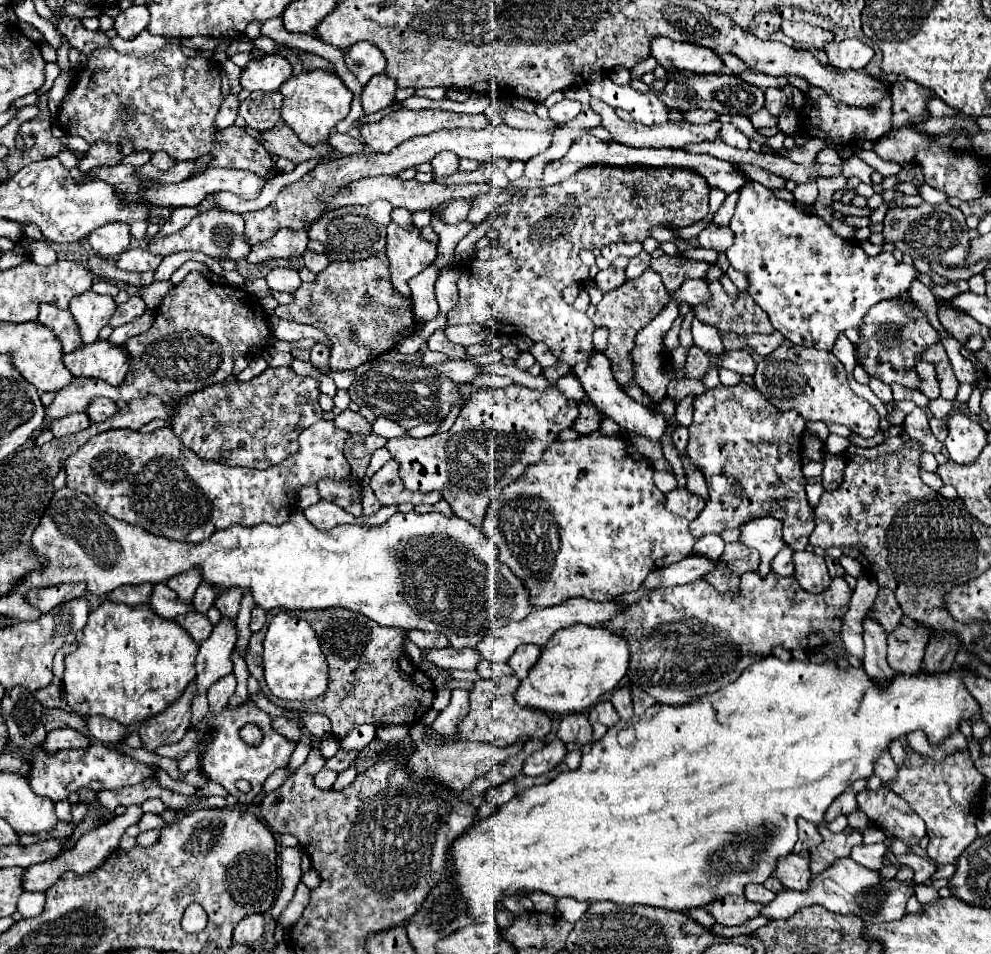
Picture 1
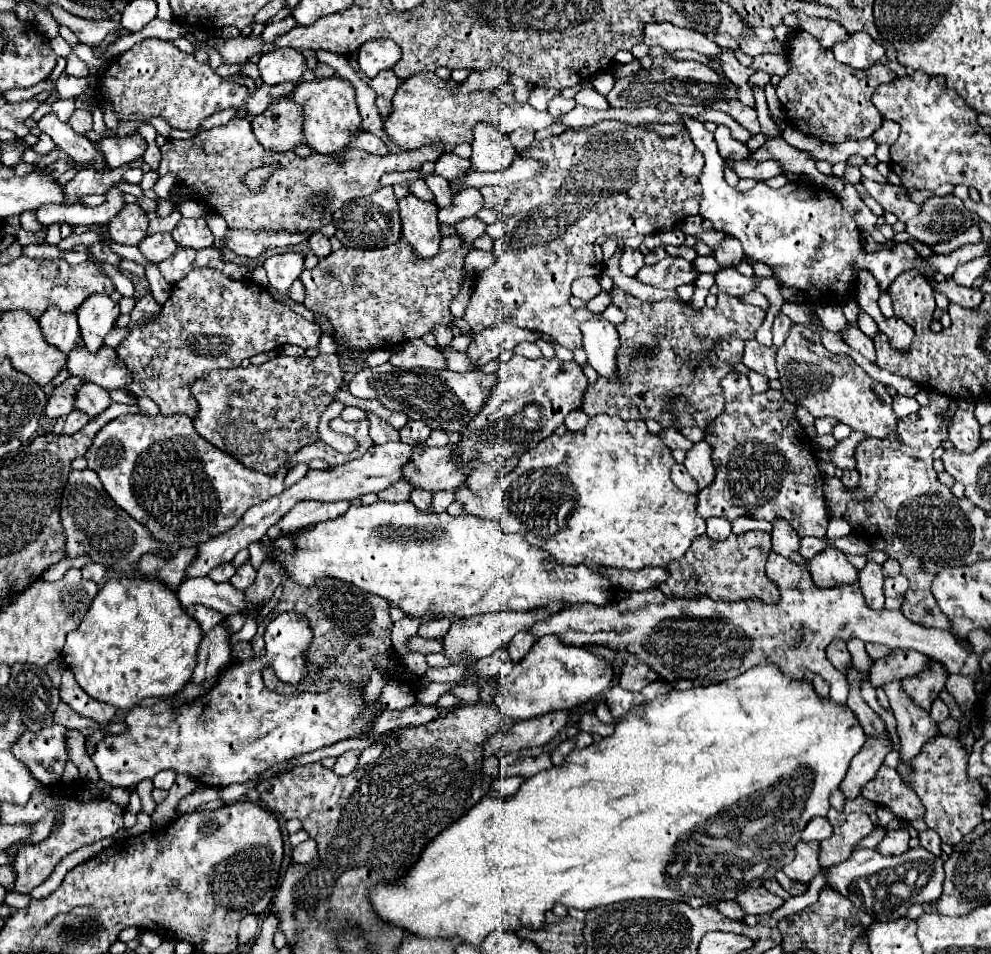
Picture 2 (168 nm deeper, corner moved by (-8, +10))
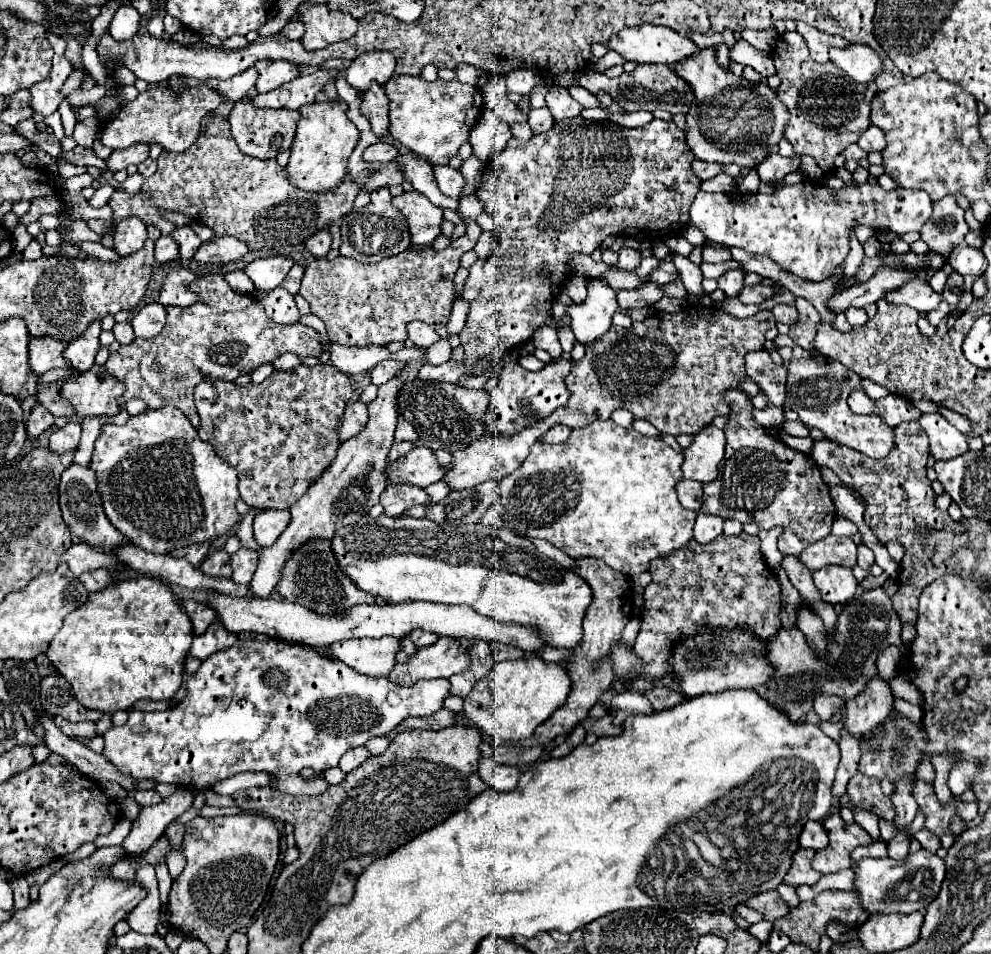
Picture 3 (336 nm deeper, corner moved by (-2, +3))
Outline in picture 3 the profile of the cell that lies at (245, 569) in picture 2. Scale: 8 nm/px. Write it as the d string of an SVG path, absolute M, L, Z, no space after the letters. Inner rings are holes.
M240 548L238 552L230 554L230 564L232 564L232 580L236 584L250 584L256 566L258 566L258 550L248 550Z

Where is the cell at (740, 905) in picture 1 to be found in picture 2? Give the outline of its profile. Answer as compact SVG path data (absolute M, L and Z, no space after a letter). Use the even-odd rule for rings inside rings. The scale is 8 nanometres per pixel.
M748 887L748 889L742 889L736 897L736 903L746 911L746 913L772 913L774 909L778 909L784 899L768 893L764 887Z

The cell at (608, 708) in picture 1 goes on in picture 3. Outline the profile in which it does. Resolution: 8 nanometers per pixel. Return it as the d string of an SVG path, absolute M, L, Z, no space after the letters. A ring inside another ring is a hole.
M622 692L616 694L612 698L612 706L610 706L610 714L614 718L614 724L620 726L628 716L632 714L650 714L654 712L652 704L648 702L648 698L640 692Z

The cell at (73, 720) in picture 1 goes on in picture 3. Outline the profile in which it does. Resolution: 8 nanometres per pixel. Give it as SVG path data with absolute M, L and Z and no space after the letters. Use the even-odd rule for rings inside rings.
M54 718L54 722L70 738L92 738L96 734L96 724L72 724L62 718Z

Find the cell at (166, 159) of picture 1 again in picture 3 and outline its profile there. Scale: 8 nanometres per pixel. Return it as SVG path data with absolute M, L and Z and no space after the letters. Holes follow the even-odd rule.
M214 114L206 130L184 152L162 152L158 158L158 170L150 176L138 194L116 190L110 198L114 212L114 224L126 218L140 218L146 224L156 226L162 234L172 234L174 224L166 220L158 210L180 212L192 220L210 226L216 236L234 236L246 242L252 250L282 248L302 244L316 230L342 218L352 210L358 186L346 178L334 192L314 194L294 188L288 174L276 160L258 160L242 154L230 134L230 124L224 116Z

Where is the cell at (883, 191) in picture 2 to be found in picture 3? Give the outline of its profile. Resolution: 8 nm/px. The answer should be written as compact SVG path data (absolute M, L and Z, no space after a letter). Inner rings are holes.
M798 182L792 186L784 186L774 196L766 194L708 194L698 192L694 198L690 220L696 228L704 232L708 240L720 242L724 246L736 246L752 254L768 256L778 262L784 270L806 278L806 280L824 280L832 274L832 270L844 262L850 252L850 234L856 226L870 226L874 230L892 230L896 234L906 234L912 230L920 230L922 224L932 216L930 196L922 190L884 190L882 186L872 184L844 184L836 194L832 194L826 186L816 182Z

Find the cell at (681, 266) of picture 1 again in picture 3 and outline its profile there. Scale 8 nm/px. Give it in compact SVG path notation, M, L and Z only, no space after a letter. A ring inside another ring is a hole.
M646 284L636 290L620 290L618 292L618 306L620 310L632 310L632 308L646 308L658 302L664 294L658 290L656 284Z

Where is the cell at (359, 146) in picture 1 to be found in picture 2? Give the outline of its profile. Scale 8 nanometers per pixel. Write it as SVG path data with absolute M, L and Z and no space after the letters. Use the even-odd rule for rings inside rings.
M362 131L362 133L354 139L352 145L354 145L356 149L364 149L364 151L368 151L368 153L372 153L372 155L386 155L386 153L388 153L386 143L384 143L378 135L366 133L366 131Z

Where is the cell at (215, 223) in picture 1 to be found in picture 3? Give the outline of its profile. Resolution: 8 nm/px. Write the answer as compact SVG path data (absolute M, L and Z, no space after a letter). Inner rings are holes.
M180 226L174 230L172 238L180 244L180 260L186 262L194 256L194 252L200 248L202 240L196 236L196 232L190 226Z

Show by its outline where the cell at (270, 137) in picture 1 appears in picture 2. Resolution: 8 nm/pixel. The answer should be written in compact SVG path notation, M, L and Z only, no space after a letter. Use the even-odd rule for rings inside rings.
M282 99L252 119L256 139L270 151L292 151L304 143L302 111L292 99Z

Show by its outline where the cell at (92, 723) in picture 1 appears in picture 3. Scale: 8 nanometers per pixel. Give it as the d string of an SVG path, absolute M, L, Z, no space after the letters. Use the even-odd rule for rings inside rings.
M50 674L40 682L42 708L52 716L62 716L68 722L98 722L102 712L86 710L78 704L72 686L60 674Z

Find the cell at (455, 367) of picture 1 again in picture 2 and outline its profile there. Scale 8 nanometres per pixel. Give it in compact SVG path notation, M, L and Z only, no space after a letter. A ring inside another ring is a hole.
M410 339L408 343L404 343L404 349L392 355L390 363L400 369L410 369L410 367L446 369L448 367L446 357L436 347L428 347L422 339Z

